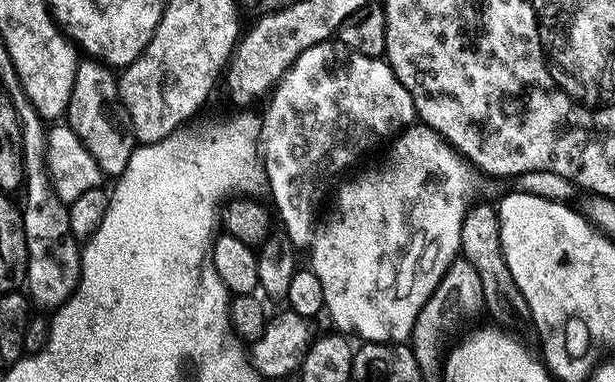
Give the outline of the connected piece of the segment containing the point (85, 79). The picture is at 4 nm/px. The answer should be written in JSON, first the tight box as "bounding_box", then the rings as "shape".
{"bounding_box":[67,59,135,179],"shape":[[[85,59],[75,71],[75,87],[71,87],[71,103],[67,114],[67,124],[73,128],[75,135],[91,151],[91,155],[101,168],[106,178],[116,179],[131,163],[135,148],[133,124],[125,104],[121,101],[118,78],[110,66],[96,60]]]}

